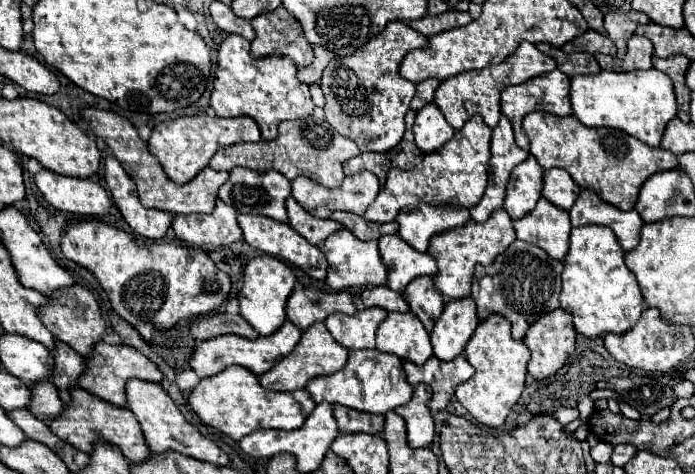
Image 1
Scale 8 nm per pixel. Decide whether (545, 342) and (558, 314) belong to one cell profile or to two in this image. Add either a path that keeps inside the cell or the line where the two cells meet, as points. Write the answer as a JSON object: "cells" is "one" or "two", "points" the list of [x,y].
{"cells":"one","points":[[559,331]]}

